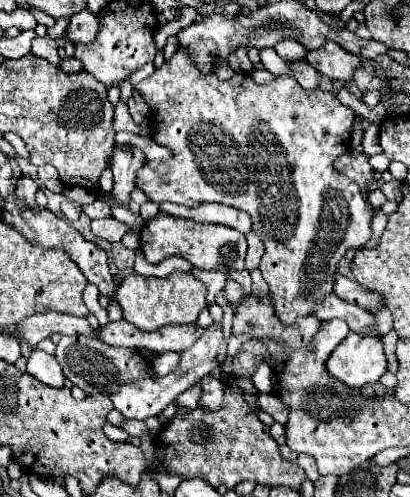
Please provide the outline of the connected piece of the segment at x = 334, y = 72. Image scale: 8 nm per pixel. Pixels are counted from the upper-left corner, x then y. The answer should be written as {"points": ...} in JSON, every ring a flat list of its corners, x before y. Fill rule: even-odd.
{"points":[[325,43,319,51,307,51,305,61,311,63,321,75,327,75,333,81,351,81,353,71,359,67,361,59,349,51,343,51,339,43]]}

